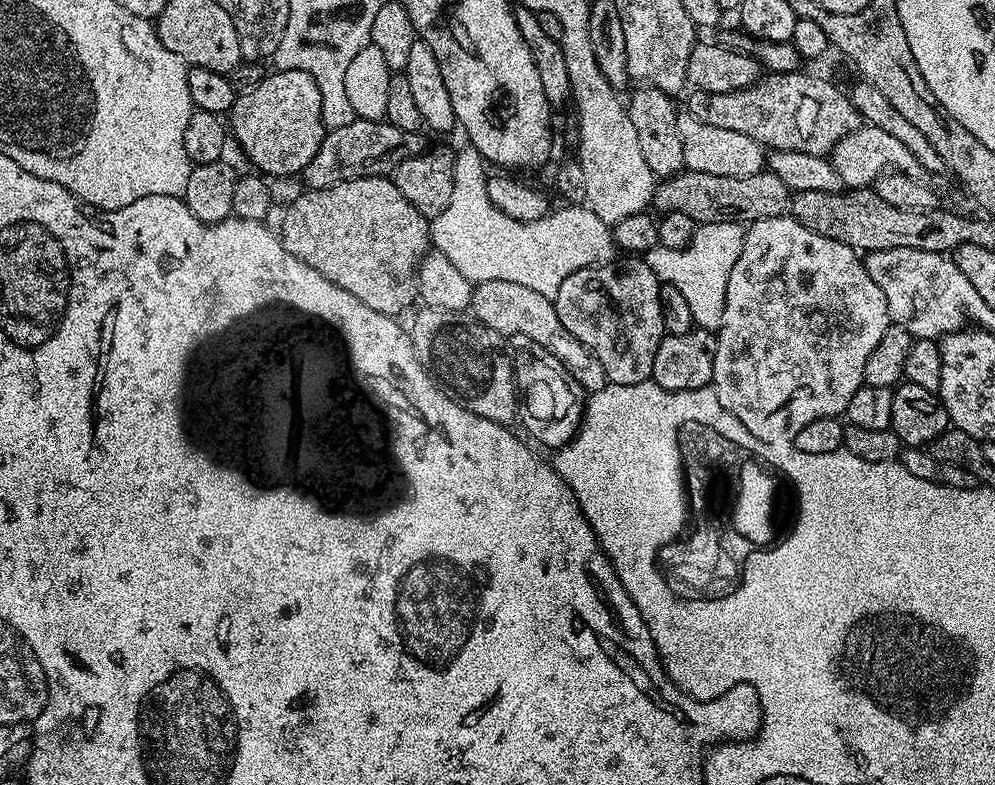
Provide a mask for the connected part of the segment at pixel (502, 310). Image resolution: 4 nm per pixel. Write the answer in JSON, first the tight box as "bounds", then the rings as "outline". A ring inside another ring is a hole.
{"bounds":[470,280,609,393],"outline":[[[486,280],[475,285],[470,308],[475,319],[498,330],[506,338],[529,336],[542,347],[549,348],[556,359],[562,362],[563,367],[581,384],[585,393],[601,392],[605,384],[609,383],[602,362],[598,362],[598,358],[582,342],[578,342],[578,338],[574,338],[564,329],[556,313],[555,303],[549,297],[538,294],[538,290],[530,290],[530,286],[518,286],[518,282]]]}

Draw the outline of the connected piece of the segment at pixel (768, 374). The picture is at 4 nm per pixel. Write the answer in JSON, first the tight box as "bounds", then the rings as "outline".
{"bounds":[712,214,890,444],"outline":[[[788,214],[751,221],[744,235],[742,254],[738,254],[738,262],[734,264],[734,270],[730,272],[730,282],[726,286],[726,306],[722,314],[722,326],[715,333],[716,353],[712,375],[715,399],[722,402],[724,409],[735,416],[737,424],[747,429],[753,439],[773,444],[787,441],[784,440],[787,436],[788,439],[795,437],[796,432],[802,430],[802,426],[818,418],[839,417],[847,413],[850,398],[854,398],[856,391],[864,384],[866,362],[870,354],[874,354],[878,342],[882,342],[889,327],[890,317],[886,306],[886,294],[882,294],[882,290],[878,290],[878,282],[870,278],[857,249],[810,230]]]}

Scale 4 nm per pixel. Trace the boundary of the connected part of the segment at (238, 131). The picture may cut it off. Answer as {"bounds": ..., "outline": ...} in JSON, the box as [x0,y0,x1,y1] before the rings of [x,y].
{"bounds":[230,70,326,178],"outline":[[[276,70],[273,73],[273,76],[258,81],[249,92],[241,91],[230,113],[230,132],[235,143],[236,140],[240,143],[241,150],[256,167],[253,169],[268,178],[303,173],[304,167],[311,162],[314,154],[318,154],[326,131],[322,118],[322,94],[314,78],[310,78],[310,74],[302,70]]]}

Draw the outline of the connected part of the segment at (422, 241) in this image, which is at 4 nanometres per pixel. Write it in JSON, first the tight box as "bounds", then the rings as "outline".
{"bounds":[278,175,430,318],"outline":[[[387,175],[357,176],[354,180],[343,180],[340,184],[330,185],[329,188],[304,190],[304,193],[285,210],[284,221],[281,222],[280,228],[278,227],[278,235],[287,252],[294,254],[302,262],[311,264],[312,268],[321,272],[327,280],[333,280],[335,284],[342,286],[347,292],[354,294],[356,298],[366,302],[382,314],[393,318],[399,317],[399,312],[406,311],[411,306],[412,299],[414,301],[417,299],[418,261],[422,254],[427,253],[430,248],[430,220],[427,216],[420,216],[418,210],[414,210],[414,206],[410,206],[410,202],[406,202],[406,198],[402,198],[402,190],[398,190],[398,186],[394,186],[394,182]]]}

